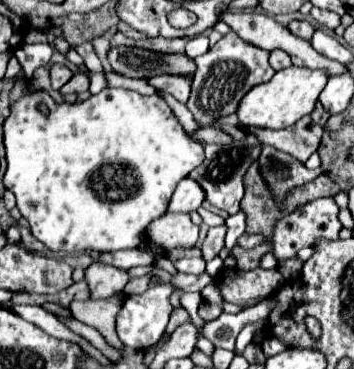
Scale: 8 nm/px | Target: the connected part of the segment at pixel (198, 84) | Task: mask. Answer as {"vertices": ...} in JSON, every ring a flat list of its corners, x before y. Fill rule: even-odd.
{"vertices":[[228,33,224,35,214,47,210,47,204,55,196,57,194,59,198,69,196,69,196,79,192,79,192,93,186,101,186,107,190,109,190,113,194,115,194,121,198,123,198,127,212,127,216,125,216,121,224,115,230,115,230,113,236,113,238,109,238,103,240,99,258,83,264,83,268,81,276,71,272,71,270,63,268,63,268,51,262,51,258,47,254,47,252,43,236,37,236,33]]}

